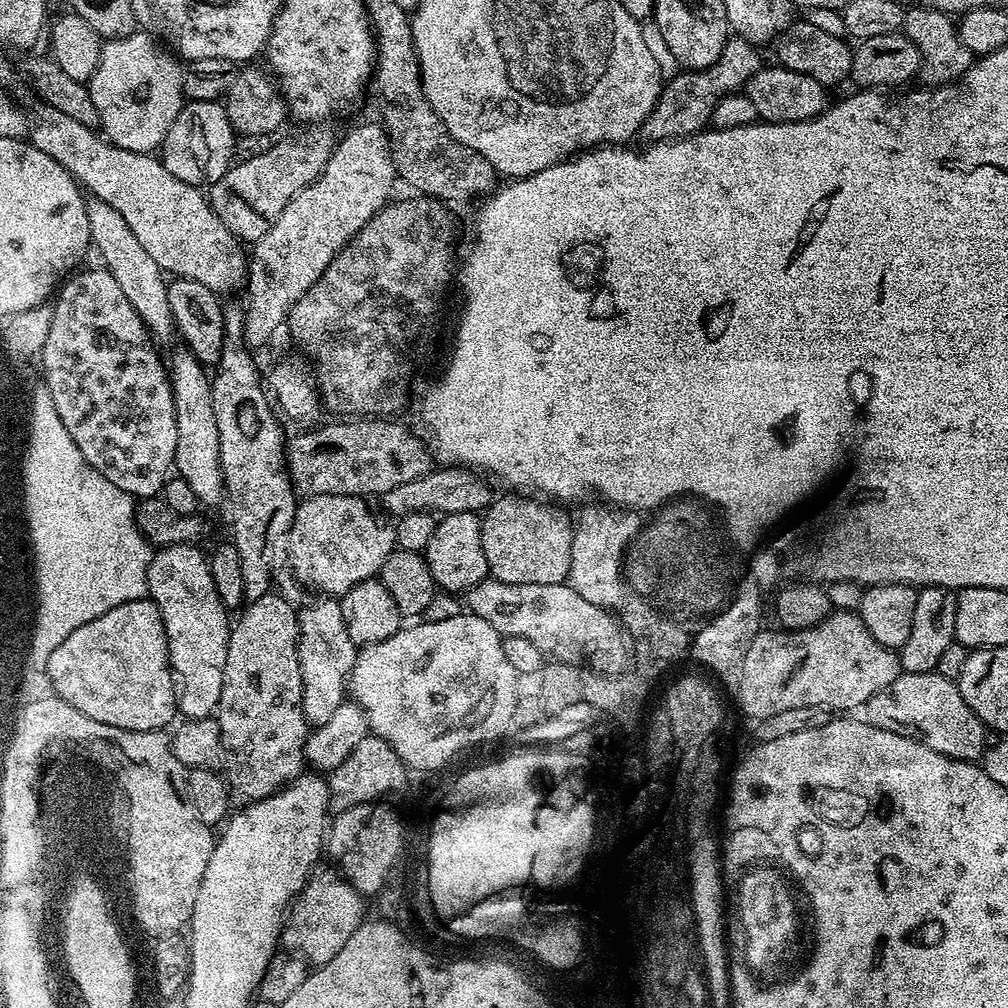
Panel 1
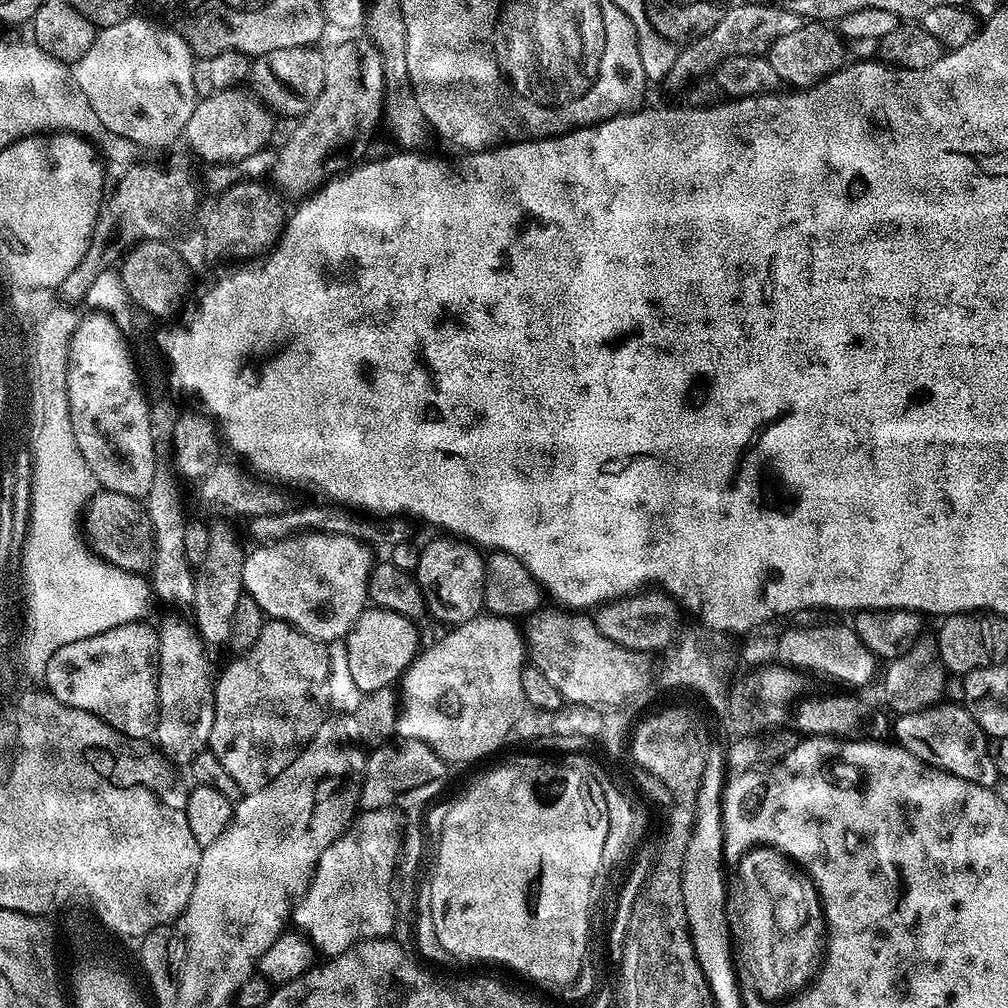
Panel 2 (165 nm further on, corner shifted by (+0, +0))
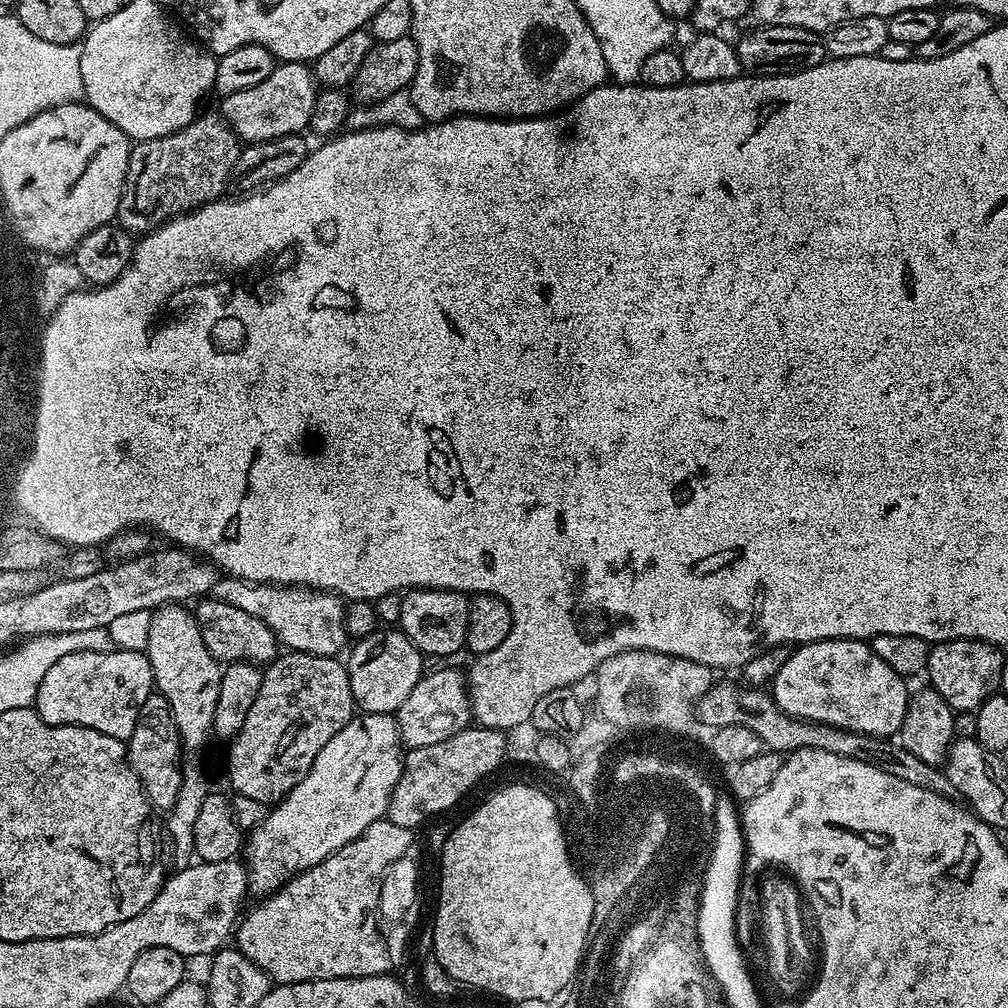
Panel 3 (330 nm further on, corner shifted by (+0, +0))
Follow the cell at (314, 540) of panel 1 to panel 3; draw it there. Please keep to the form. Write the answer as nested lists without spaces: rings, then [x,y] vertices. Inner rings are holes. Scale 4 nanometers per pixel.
[[[235,578],[217,579],[214,592],[226,603],[240,607],[247,614],[252,614],[264,622],[276,633],[277,640],[285,649],[315,656],[339,657],[349,643],[350,637],[344,628],[346,604],[341,597],[333,593],[321,592],[307,586],[249,584],[247,580]]]

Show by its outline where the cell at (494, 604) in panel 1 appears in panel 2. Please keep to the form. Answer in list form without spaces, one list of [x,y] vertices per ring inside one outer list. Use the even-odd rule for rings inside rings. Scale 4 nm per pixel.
[[[552,614],[538,621],[530,640],[530,660],[569,705],[594,702],[594,708],[612,709],[637,689],[648,685],[648,656],[618,646],[596,629],[595,619],[584,614]]]

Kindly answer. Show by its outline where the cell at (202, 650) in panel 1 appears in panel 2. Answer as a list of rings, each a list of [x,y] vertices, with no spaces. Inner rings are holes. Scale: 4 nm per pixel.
[[[168,624],[160,626],[160,655],[156,685],[160,715],[156,718],[154,744],[165,760],[173,765],[191,765],[193,758],[205,751],[210,738],[210,726],[214,726],[214,682],[208,678],[208,662],[204,658],[206,645],[193,631],[183,632]]]

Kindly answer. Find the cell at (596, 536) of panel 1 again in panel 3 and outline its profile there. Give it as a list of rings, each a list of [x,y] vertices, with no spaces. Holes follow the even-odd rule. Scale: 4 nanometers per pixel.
[[[630,650],[619,656],[611,656],[607,664],[600,665],[594,673],[596,684],[595,711],[603,717],[608,717],[608,722],[616,721],[625,724],[625,727],[643,727],[652,733],[687,733],[688,727],[698,716],[698,705],[704,695],[711,690],[714,683],[713,669],[705,664],[678,661],[675,656],[667,656],[661,652],[647,652],[646,650]]]

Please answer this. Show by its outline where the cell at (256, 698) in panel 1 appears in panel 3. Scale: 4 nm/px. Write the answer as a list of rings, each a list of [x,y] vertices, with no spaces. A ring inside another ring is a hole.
[[[288,650],[269,663],[263,674],[262,690],[258,690],[258,698],[254,698],[250,714],[246,714],[242,728],[227,745],[228,780],[235,795],[254,798],[254,802],[262,802],[265,806],[275,806],[290,794],[290,790],[294,790],[294,786],[298,786],[298,782],[302,782],[302,778],[306,778],[322,746],[326,746],[338,730],[352,721],[354,705],[347,667],[335,656],[315,656]]]

